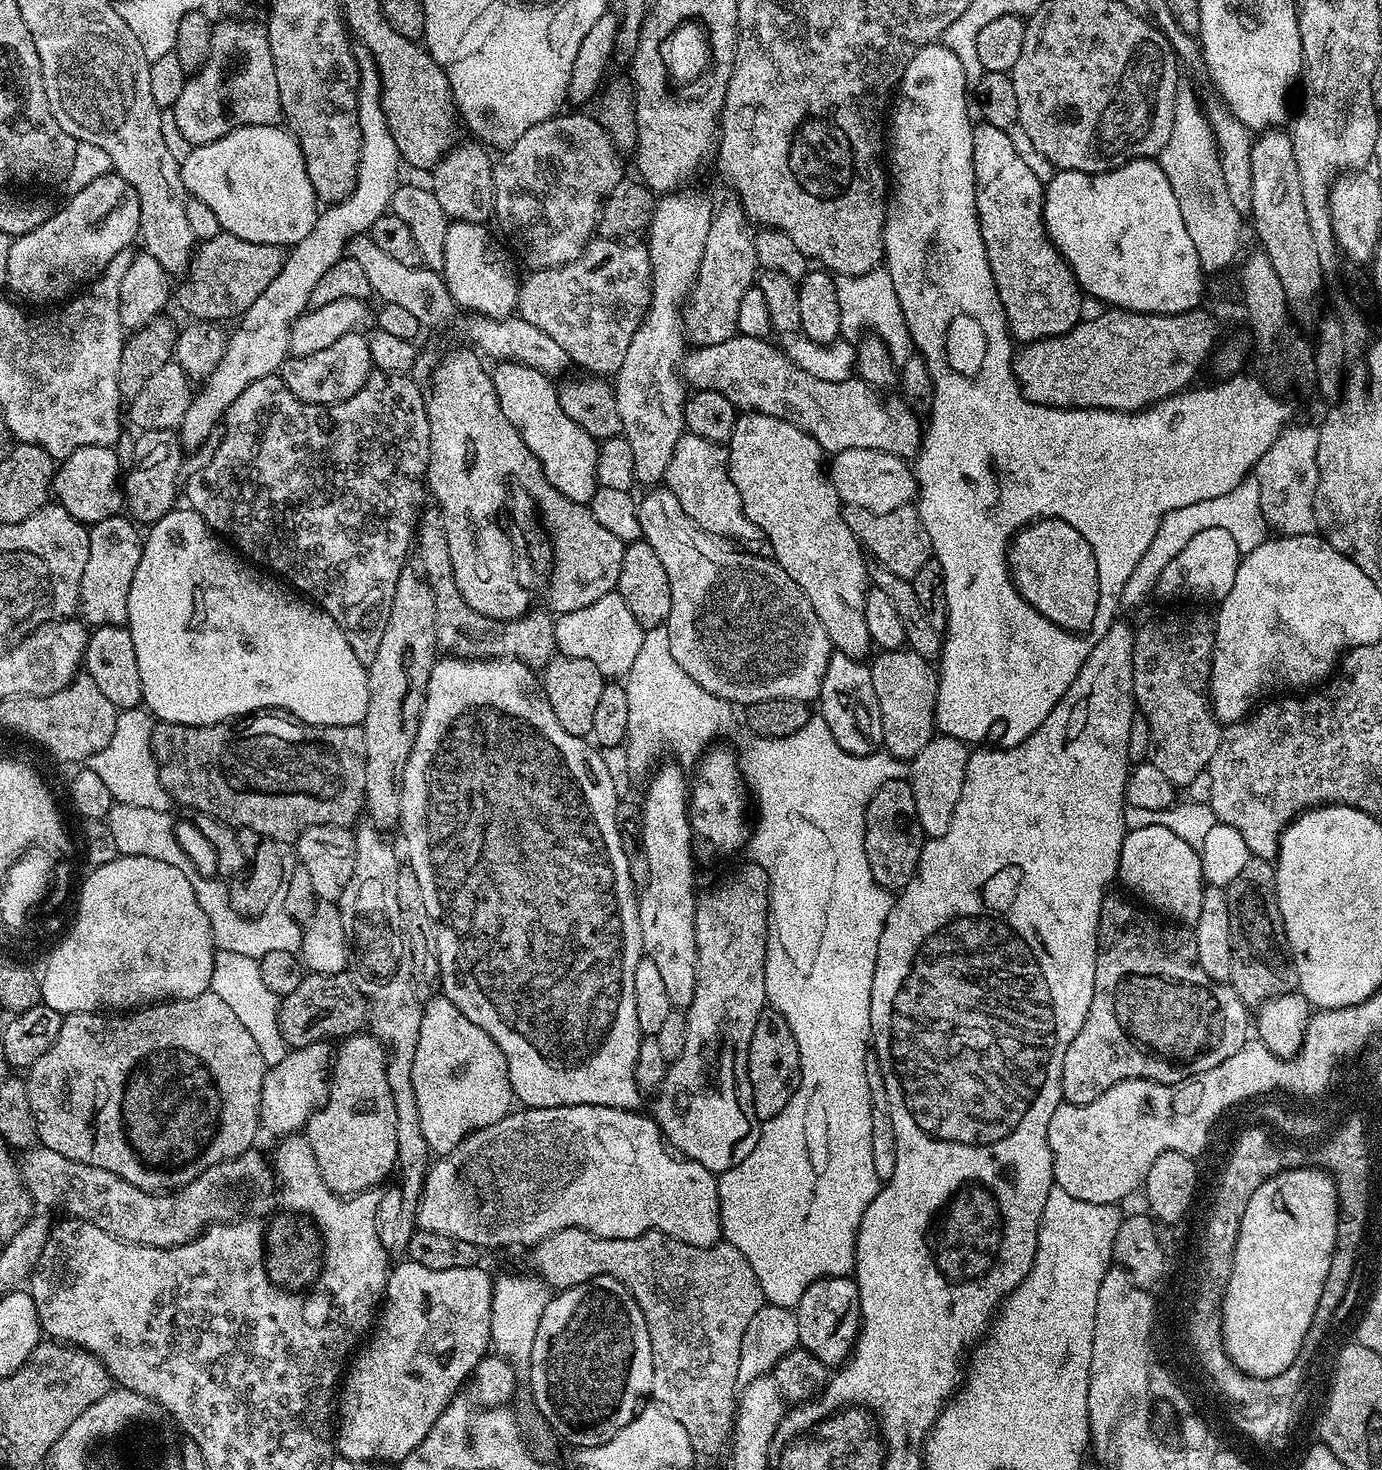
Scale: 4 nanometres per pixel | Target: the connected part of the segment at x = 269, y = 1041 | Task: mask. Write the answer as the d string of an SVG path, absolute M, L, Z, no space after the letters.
M234 950L217 951L210 991L218 994L218 998L222 998L222 1002L226 1002L230 1010L234 1010L238 1022L246 1026L248 1033L254 1037L254 1043L258 1045L258 1051L262 1053L265 1065L268 1068L278 1066L278 1062L282 1062L290 1049L284 1043L282 1030L278 1026L280 1000L263 984L259 959L246 954L234 954Z

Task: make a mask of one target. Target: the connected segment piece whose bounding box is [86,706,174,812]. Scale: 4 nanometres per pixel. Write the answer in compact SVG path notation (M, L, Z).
M143 706L117 711L114 738L110 738L110 742L106 742L106 746L102 746L102 750L98 750L86 764L102 778L115 803L166 812L173 807L174 801L166 786L162 786L162 778L158 778L158 766L152 753L153 727L154 717Z

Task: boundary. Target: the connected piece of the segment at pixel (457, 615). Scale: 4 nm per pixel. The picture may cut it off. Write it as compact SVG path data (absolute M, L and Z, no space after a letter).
M425 511L418 521L416 540L420 544L419 567L428 577L436 603L436 642L445 653L466 660L521 660L527 668L543 670L557 655L556 626L551 611L535 612L529 610L518 620L495 620L478 614L466 606L466 598L454 582L454 570L450 562L450 546L446 542L444 519L439 511Z

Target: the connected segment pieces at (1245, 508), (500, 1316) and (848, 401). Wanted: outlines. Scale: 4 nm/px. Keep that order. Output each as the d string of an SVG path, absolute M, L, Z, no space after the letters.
M1254 478L1243 480L1234 490L1228 494L1222 494L1218 498L1206 498L1202 502L1194 502L1190 506L1182 506L1176 510L1170 510L1165 516L1160 517L1160 525L1150 542L1145 547L1145 553L1139 562L1127 573L1128 581L1124 588L1119 589L1118 604L1121 609L1136 608L1144 600L1144 592L1151 593L1156 587L1156 580L1166 570L1166 565L1174 559L1174 554L1198 534L1198 530L1210 530L1218 528L1226 530L1234 542L1238 542L1240 553L1246 553L1262 546L1262 542L1269 539L1270 529L1266 518L1262 514L1262 506L1258 498L1258 482Z
M496 1276L492 1282L492 1309L490 1310L491 1347L512 1364L517 1381L528 1378L528 1363L534 1350L534 1334L538 1334L538 1322L542 1322L542 1310L546 1310L550 1289L539 1276Z
M734 334L726 342L714 346L693 347L682 361L682 376L693 389L714 390L721 392L737 410L744 412L762 412L790 421L818 442L825 453L835 454L851 448L869 448L875 452L894 452L905 458L915 457L920 451L922 439L922 420L903 399L888 400L883 404L879 400L877 389L864 380L851 378L846 381L830 382L814 378L802 367L781 351L774 343L767 344L767 339L759 336L741 336Z

